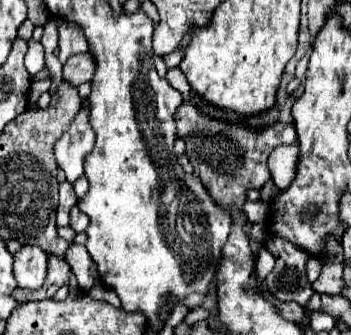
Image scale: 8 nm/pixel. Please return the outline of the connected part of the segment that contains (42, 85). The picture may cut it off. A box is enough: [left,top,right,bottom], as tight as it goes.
[30,76,52,102]

